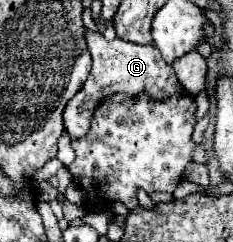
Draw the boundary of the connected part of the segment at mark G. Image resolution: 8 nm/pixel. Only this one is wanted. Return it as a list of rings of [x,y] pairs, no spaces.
[[[86,31],[86,43],[88,43],[88,51],[92,55],[92,71],[90,71],[90,77],[86,79],[82,91],[70,99],[70,103],[66,105],[66,111],[64,111],[64,129],[68,131],[68,135],[72,139],[78,139],[80,135],[88,133],[88,123],[92,119],[92,111],[96,109],[94,105],[100,103],[110,93],[124,91],[124,93],[136,95],[136,93],[146,91],[154,99],[166,99],[166,97],[172,97],[182,91],[180,83],[176,81],[174,69],[160,57],[160,51],[156,45],[140,47],[140,45],[132,45],[122,39],[106,41],[100,33],[92,33],[92,31]]]

